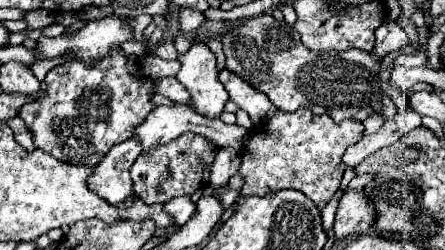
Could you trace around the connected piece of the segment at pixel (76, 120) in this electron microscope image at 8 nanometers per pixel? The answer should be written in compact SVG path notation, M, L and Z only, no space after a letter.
M112 50L112 54L94 68L86 68L82 62L56 66L46 74L46 84L48 84L46 96L42 100L24 104L18 116L26 122L36 148L42 148L60 162L68 164L82 164L90 168L96 166L114 144L132 138L136 126L140 126L140 122L144 122L144 118L156 108L150 102L150 96L154 92L152 80L146 78L140 72L140 66L128 60L122 54L122 50Z

